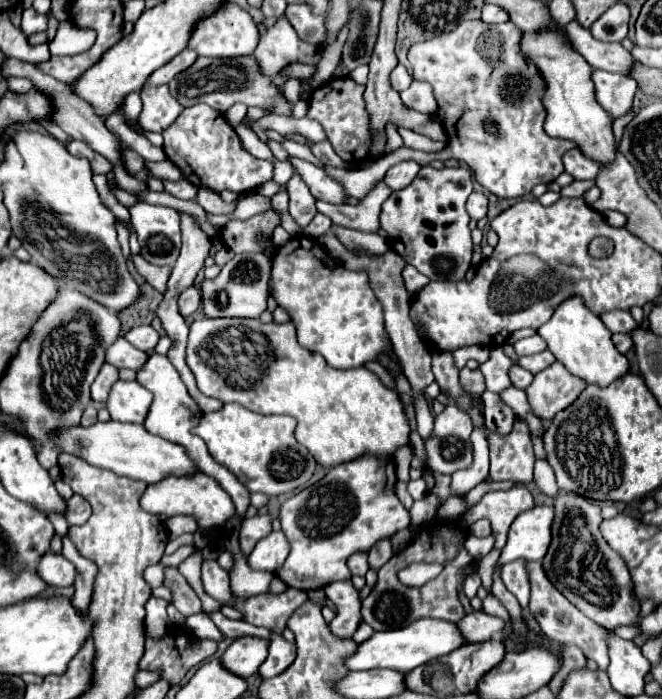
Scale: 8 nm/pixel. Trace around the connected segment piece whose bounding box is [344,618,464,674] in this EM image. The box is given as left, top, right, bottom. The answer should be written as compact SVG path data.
M422 618L416 620L404 628L398 630L388 630L388 632L374 632L366 642L358 644L356 652L346 658L344 666L348 670L372 670L372 668L388 668L388 670L398 670L398 672L410 672L420 664L426 664L432 658L444 656L464 644L458 628L454 622L446 620L432 620L432 618Z

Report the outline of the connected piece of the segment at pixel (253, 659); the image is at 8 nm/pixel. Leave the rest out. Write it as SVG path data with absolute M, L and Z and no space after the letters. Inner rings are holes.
M238 638L234 640L228 650L222 654L220 662L230 670L232 674L238 674L240 678L248 678L258 672L258 666L268 656L268 642L260 638Z

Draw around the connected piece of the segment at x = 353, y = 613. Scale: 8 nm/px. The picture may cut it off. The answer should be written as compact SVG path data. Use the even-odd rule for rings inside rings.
M342 580L328 584L324 592L326 598L330 598L338 606L336 618L330 622L330 632L338 638L352 638L362 620L358 590L352 586L350 580Z

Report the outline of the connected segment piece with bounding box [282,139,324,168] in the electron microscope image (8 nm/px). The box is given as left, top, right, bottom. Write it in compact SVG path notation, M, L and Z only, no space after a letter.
M286 139L285 141L283 141L282 147L291 156L306 160L321 168L324 166L324 164L312 154L310 148L297 143L292 139Z

